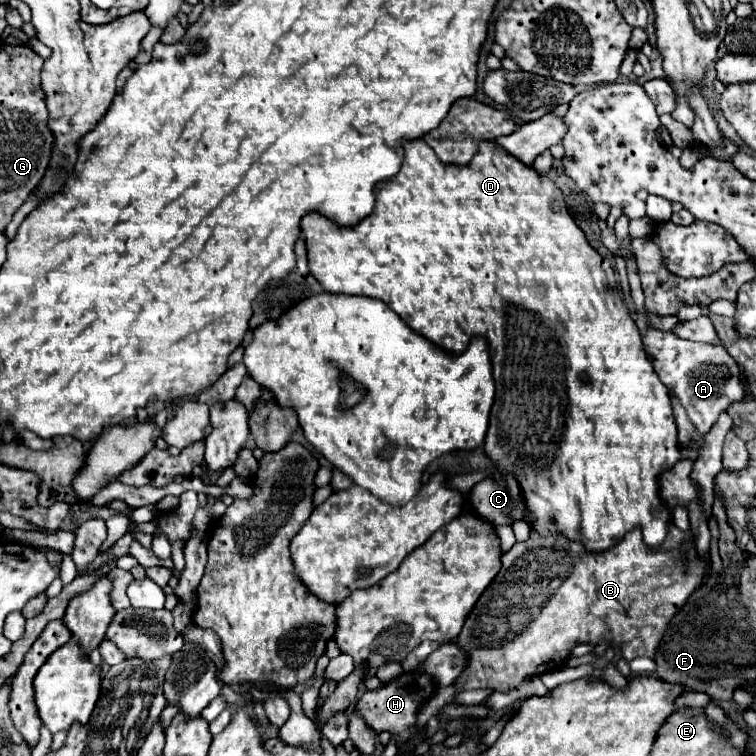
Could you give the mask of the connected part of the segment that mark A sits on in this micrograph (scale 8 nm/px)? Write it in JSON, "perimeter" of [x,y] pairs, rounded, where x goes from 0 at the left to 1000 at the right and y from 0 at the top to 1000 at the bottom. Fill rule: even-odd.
{"perimeter":[[[827,340],[829,348],[829,364],[832,369],[835,393],[840,401],[840,427],[848,440],[851,459],[856,470],[864,478],[864,485],[874,501],[874,507],[888,517],[890,525],[898,528],[898,533],[906,538],[914,560],[922,565],[925,573],[938,573],[948,552],[972,530],[980,530],[985,525],[983,507],[978,499],[978,485],[972,475],[959,464],[956,456],[940,456],[940,454],[922,454],[911,448],[896,446],[890,438],[872,438],[858,430],[856,414],[852,406],[852,390],[847,369],[840,351],[840,340]]]}

